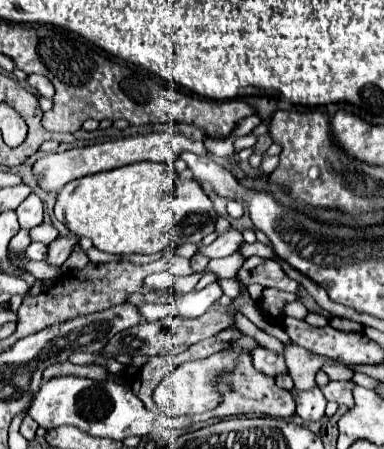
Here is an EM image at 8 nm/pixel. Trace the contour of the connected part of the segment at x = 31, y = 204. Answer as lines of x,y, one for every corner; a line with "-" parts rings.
30,194
20,206
18,206
18,222
22,228
30,230
38,224
42,224
42,216
44,216
44,204
36,194

